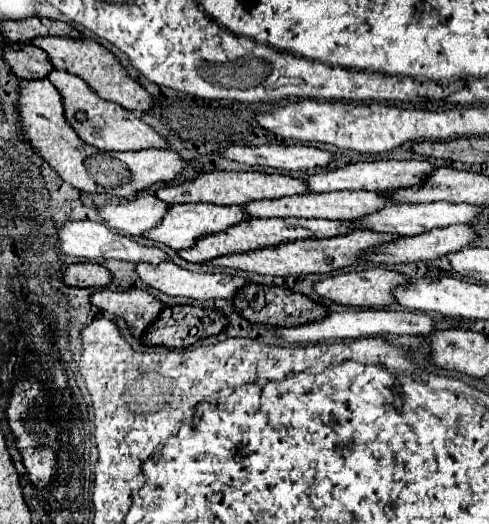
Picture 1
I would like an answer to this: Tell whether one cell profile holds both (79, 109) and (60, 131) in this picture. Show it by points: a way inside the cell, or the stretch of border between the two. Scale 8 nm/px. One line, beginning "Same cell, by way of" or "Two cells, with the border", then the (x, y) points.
Two cells, with the border (51, 82), (55, 89), (59, 90), (67, 123), (77, 133), (79, 139), (84, 141), (84, 144), (92, 145), (98, 149)

